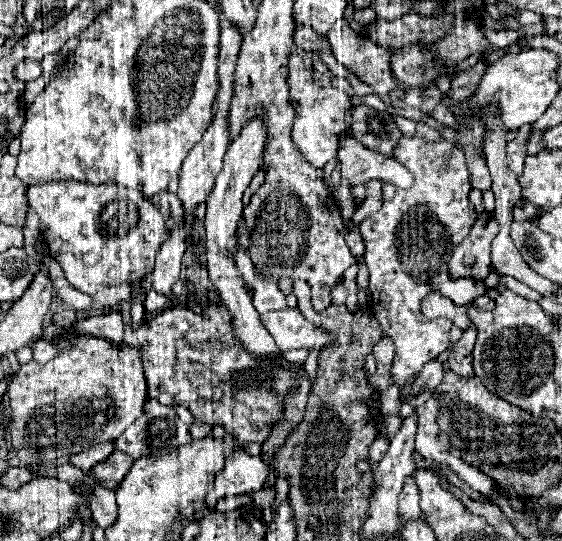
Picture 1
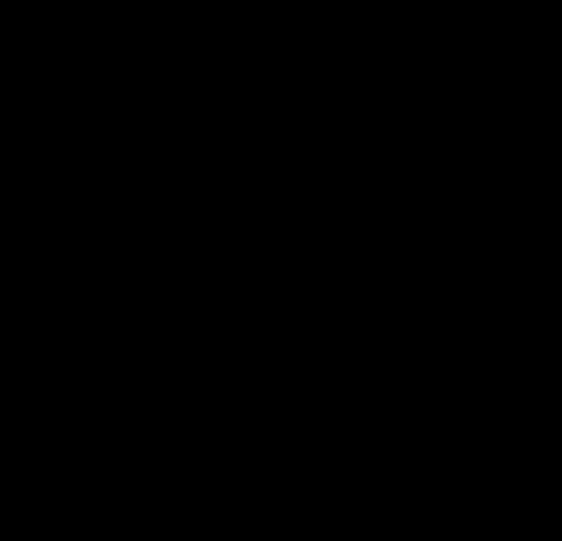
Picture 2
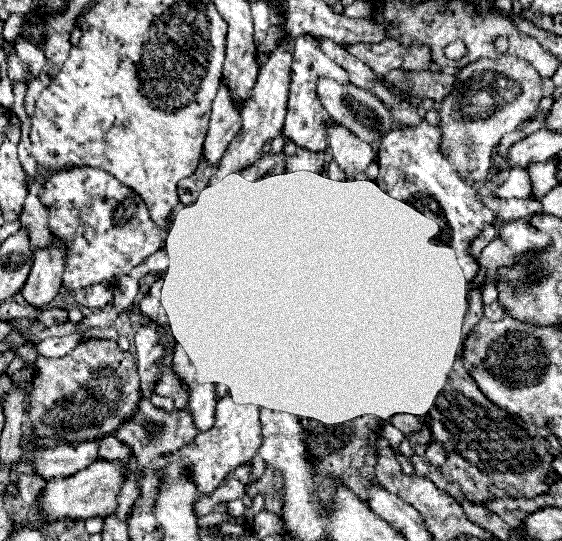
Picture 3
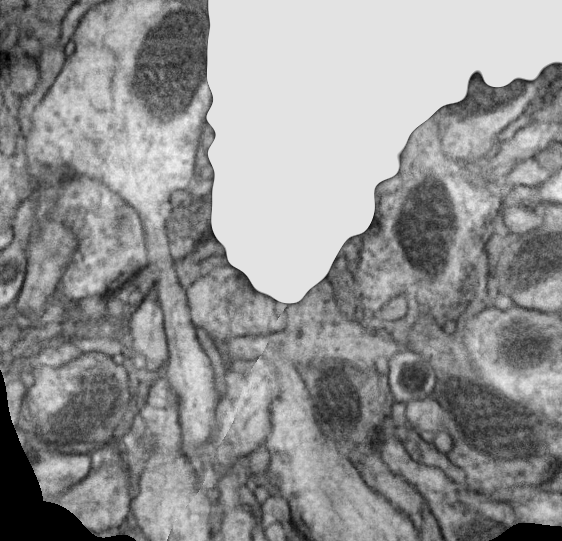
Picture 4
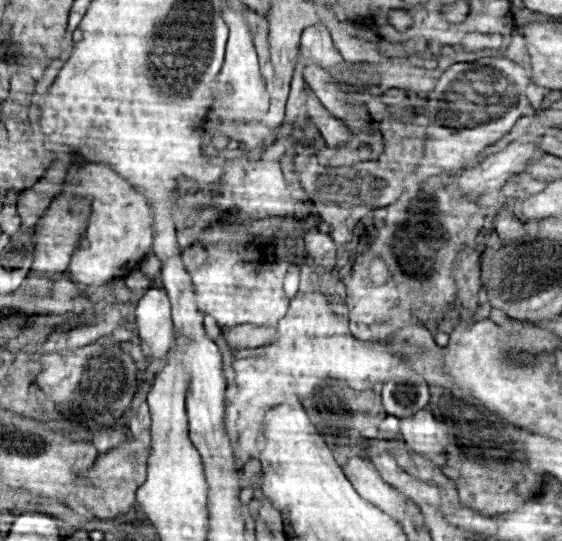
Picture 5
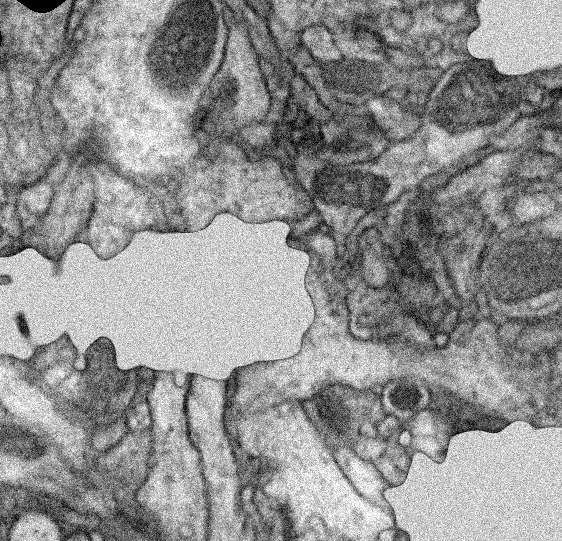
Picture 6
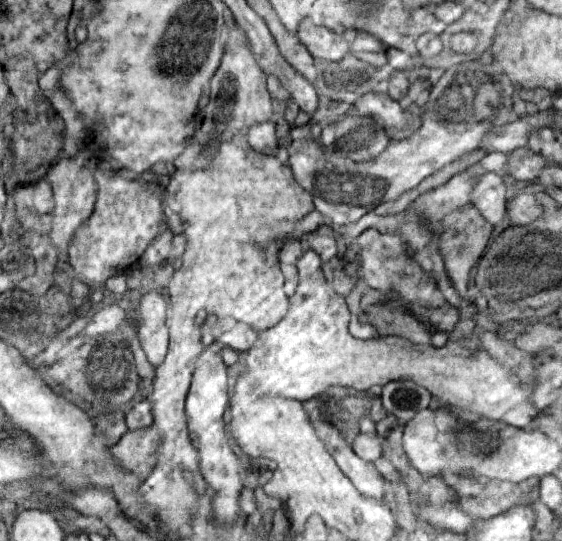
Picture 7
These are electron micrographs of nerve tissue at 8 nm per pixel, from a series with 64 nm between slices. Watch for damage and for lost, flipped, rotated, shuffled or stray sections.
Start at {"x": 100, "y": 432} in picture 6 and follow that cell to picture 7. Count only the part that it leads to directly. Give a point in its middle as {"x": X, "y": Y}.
{"x": 112, "y": 426}

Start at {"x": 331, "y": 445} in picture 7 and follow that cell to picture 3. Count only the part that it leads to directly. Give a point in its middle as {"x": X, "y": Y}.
{"x": 404, "y": 519}

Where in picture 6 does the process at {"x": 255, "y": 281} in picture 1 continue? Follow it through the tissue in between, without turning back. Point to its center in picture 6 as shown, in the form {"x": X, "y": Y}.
{"x": 312, "y": 348}

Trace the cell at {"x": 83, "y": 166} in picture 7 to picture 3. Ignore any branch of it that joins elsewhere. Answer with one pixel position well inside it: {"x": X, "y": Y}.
{"x": 45, "y": 281}

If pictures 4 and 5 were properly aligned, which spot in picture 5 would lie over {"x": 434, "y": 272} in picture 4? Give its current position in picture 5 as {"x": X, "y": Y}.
{"x": 427, "y": 285}

